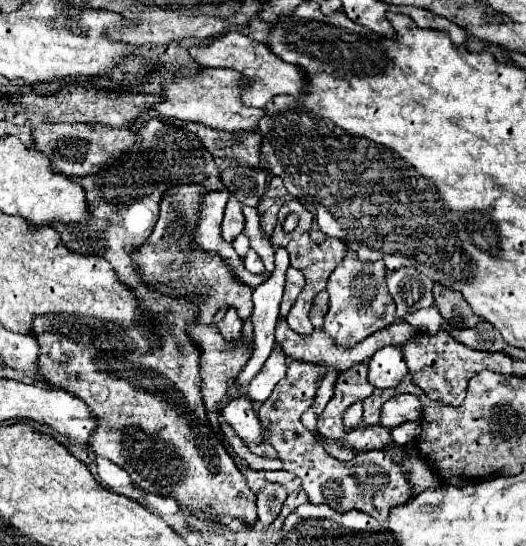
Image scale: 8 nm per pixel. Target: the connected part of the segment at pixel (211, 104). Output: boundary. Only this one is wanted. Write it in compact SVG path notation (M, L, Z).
M201 68L195 78L175 78L171 84L163 84L163 100L153 108L167 116L179 120L191 120L199 124L209 124L211 128L223 128L227 132L253 130L263 116L261 108L247 108L241 104L241 90L245 88L243 76L227 68Z

